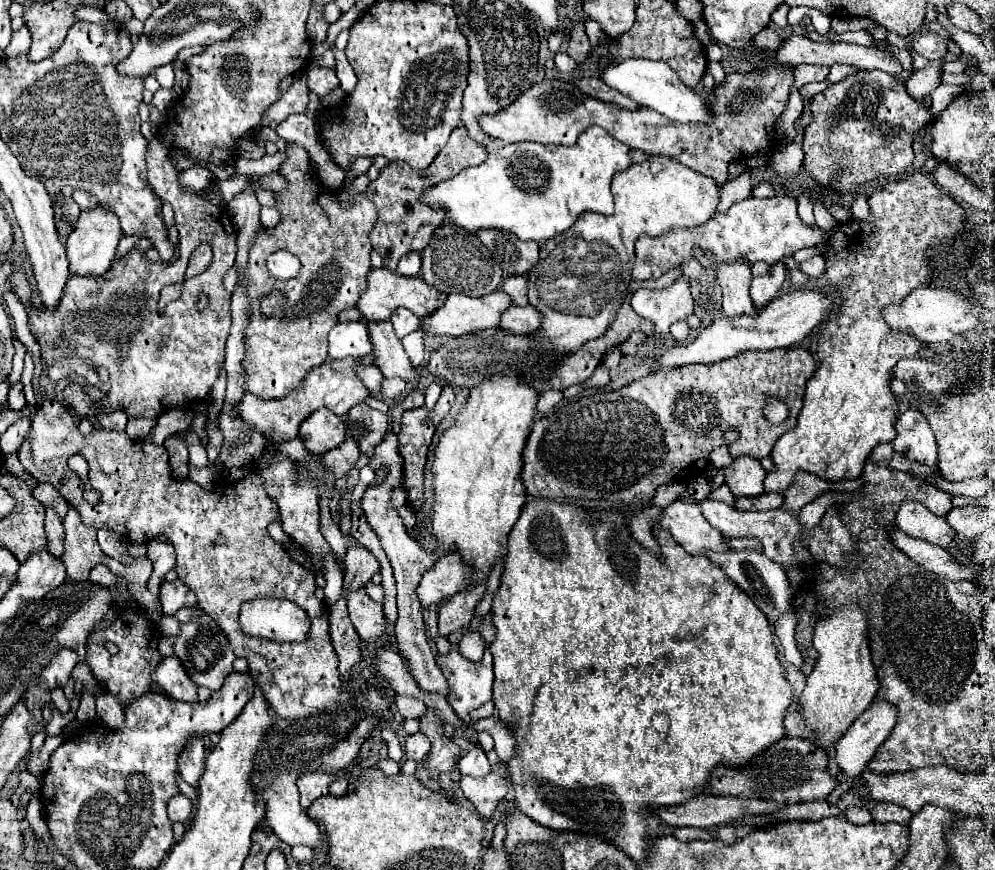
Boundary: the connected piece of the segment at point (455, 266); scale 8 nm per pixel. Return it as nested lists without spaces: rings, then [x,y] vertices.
[[[444,222],[422,250],[420,276],[440,292],[462,292],[466,296],[482,298],[500,286],[502,268],[492,260],[490,252],[476,234],[468,234],[468,230],[460,230],[460,226],[452,226],[452,222]]]

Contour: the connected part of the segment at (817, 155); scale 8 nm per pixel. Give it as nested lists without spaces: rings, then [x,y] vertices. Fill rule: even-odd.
[[[860,70],[844,78],[838,84],[832,84],[828,90],[816,94],[812,98],[812,124],[806,128],[804,136],[804,170],[824,188],[832,188],[834,192],[846,194],[854,192],[864,182],[890,180],[898,174],[904,174],[912,164],[912,140],[914,134],[920,132],[926,124],[930,124],[932,110],[928,104],[912,98],[906,92],[904,82],[898,82],[894,76],[884,74],[880,70]]]

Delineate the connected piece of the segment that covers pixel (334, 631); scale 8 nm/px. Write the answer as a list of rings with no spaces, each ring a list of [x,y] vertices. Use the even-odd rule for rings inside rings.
[[[340,596],[340,600],[334,606],[330,606],[330,636],[334,642],[334,650],[340,658],[340,674],[342,678],[348,678],[352,666],[360,660],[360,636],[356,634],[348,618],[344,596]]]

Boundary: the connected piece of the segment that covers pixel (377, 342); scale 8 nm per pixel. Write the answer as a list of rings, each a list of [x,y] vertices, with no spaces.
[[[390,320],[384,322],[366,322],[368,334],[372,340],[372,356],[374,362],[380,366],[384,378],[402,378],[408,384],[416,384],[418,376],[416,370],[404,352],[402,342],[396,338]]]

